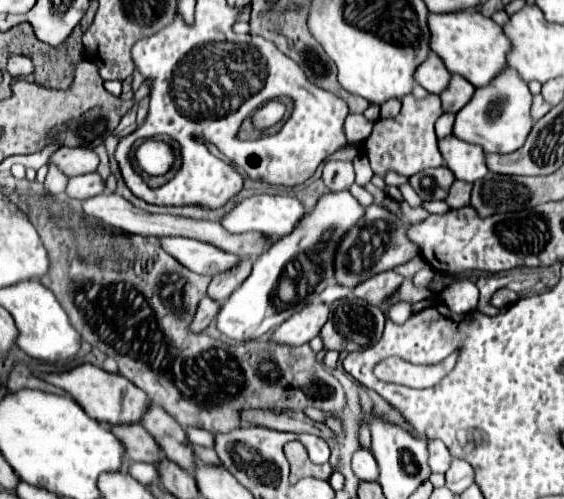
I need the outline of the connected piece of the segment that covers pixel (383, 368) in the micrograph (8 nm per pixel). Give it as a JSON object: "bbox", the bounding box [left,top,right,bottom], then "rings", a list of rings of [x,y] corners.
{"bbox":[374,354,456,388],"rings":[[[456,354],[438,364],[410,364],[398,356],[390,356],[374,366],[374,376],[384,382],[396,382],[410,388],[436,386],[456,364]]]}

